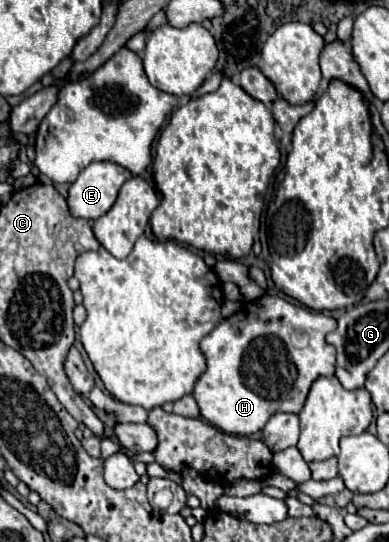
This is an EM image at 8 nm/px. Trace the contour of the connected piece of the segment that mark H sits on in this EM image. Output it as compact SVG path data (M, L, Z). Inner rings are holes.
M265 294L259 300L243 304L239 312L225 318L199 344L205 360L207 360L207 370L199 376L199 380L195 382L195 390L193 390L201 416L211 426L215 426L227 434L249 436L253 432L259 432L265 426L265 422L269 420L269 416L275 412L299 414L313 380L319 376L333 376L333 372L335 372L335 348L325 342L325 336L329 332L333 332L335 328L337 328L335 318L295 306L279 296ZM295 330L299 330L301 334L307 334L309 342L305 348L297 348L291 342L291 334Z

